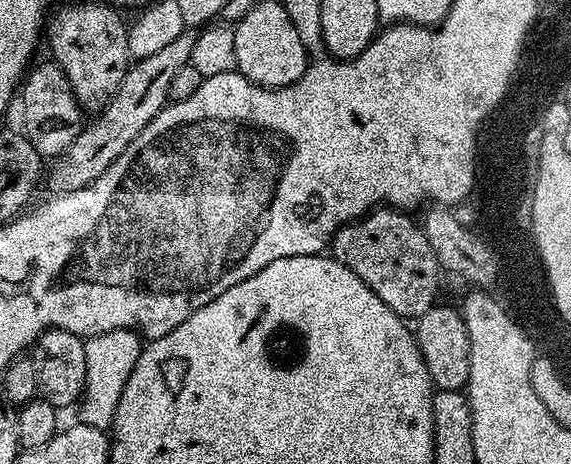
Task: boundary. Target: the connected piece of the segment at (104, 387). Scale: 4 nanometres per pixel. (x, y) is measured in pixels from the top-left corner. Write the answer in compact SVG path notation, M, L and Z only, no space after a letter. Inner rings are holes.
M117 329L86 339L84 363L87 364L87 372L85 373L84 392L78 405L78 408L80 407L78 419L82 425L104 431L112 427L123 388L126 387L127 380L134 371L142 349L142 339L133 330Z

